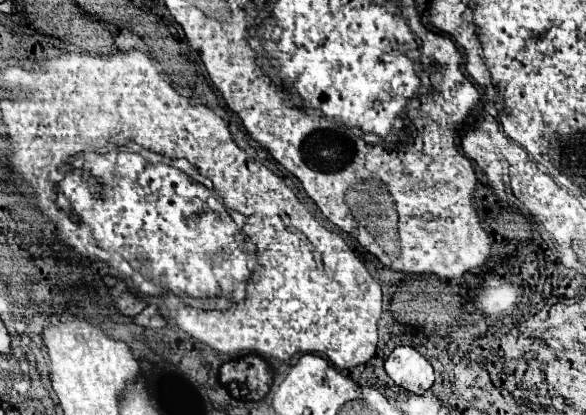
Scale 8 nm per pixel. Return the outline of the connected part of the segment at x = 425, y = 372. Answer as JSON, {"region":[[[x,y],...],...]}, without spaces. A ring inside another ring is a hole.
{"region":[[[396,347],[384,363],[388,377],[406,391],[424,393],[434,383],[432,365],[412,347]]]}

